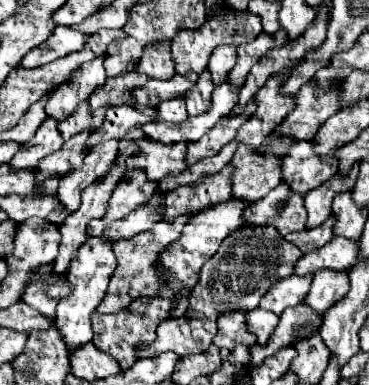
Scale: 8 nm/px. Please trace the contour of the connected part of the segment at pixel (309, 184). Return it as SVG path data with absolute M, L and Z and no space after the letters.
M299 140L283 158L283 180L299 194L321 186L335 174L333 162L339 162L335 158L337 150L331 156L315 156L315 140Z

